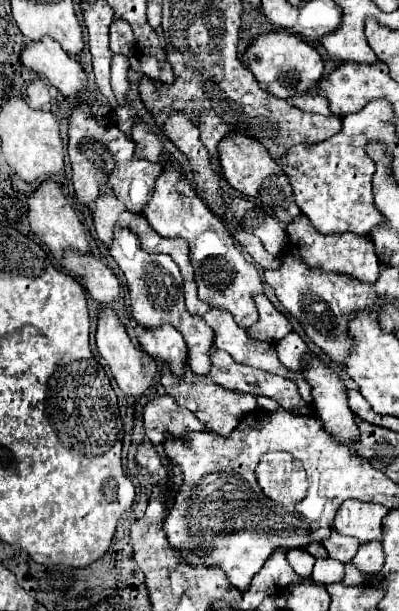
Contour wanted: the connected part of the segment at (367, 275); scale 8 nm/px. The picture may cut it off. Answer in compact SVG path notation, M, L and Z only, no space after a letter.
M299 215L293 223L287 225L287 237L289 237L289 245L297 251L297 257L313 269L319 269L325 273L343 273L363 283L375 283L379 279L381 265L377 261L373 243L365 237L359 237L353 233L337 233L337 235L317 233L317 229L309 223L305 215Z

